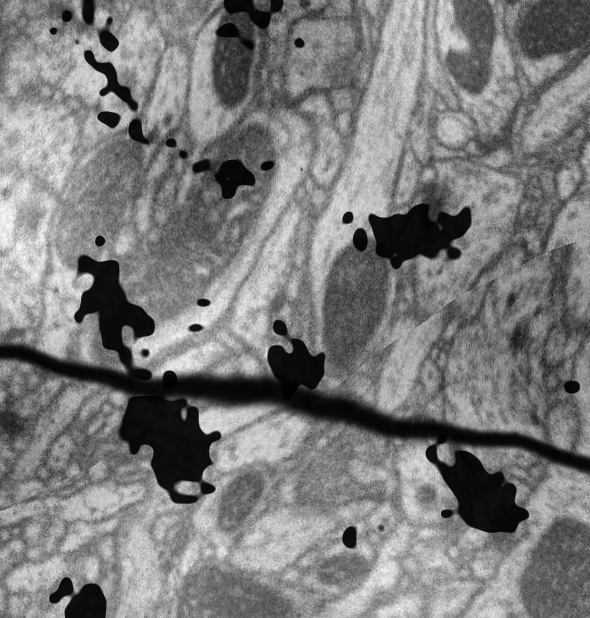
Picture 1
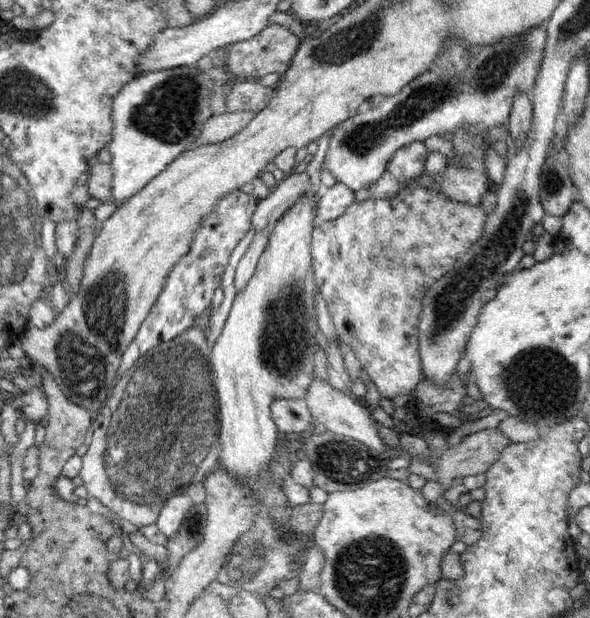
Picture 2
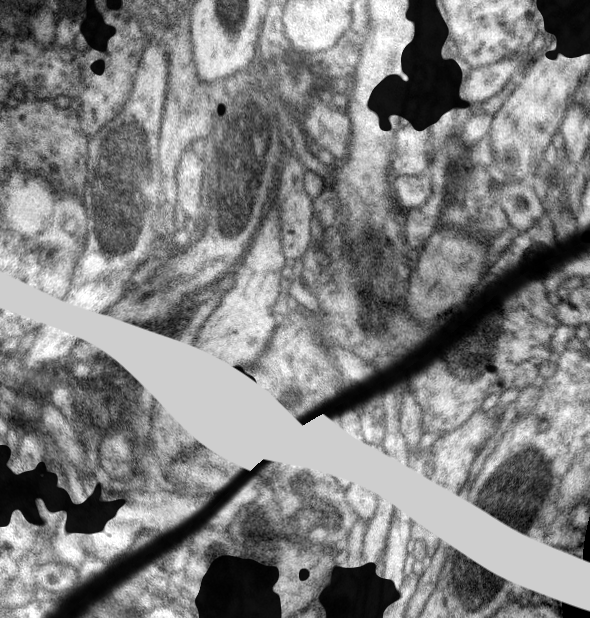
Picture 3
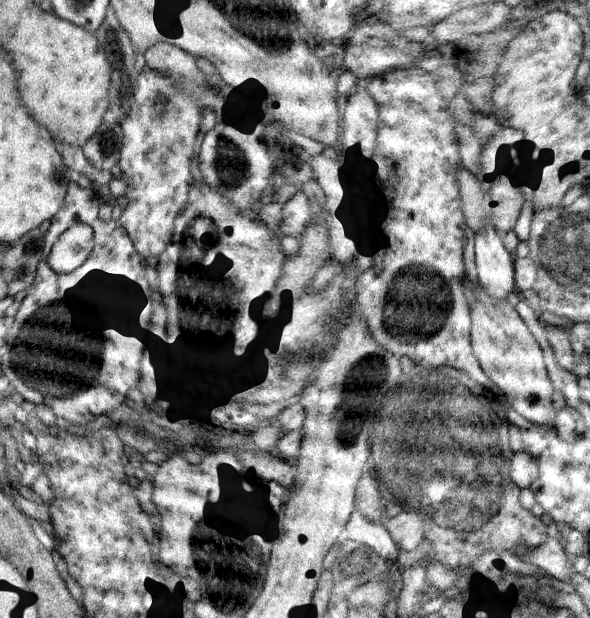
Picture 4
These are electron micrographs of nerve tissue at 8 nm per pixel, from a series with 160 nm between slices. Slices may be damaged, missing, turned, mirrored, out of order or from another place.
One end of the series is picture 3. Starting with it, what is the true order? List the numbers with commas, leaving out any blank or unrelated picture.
3, 1, 2, 4

